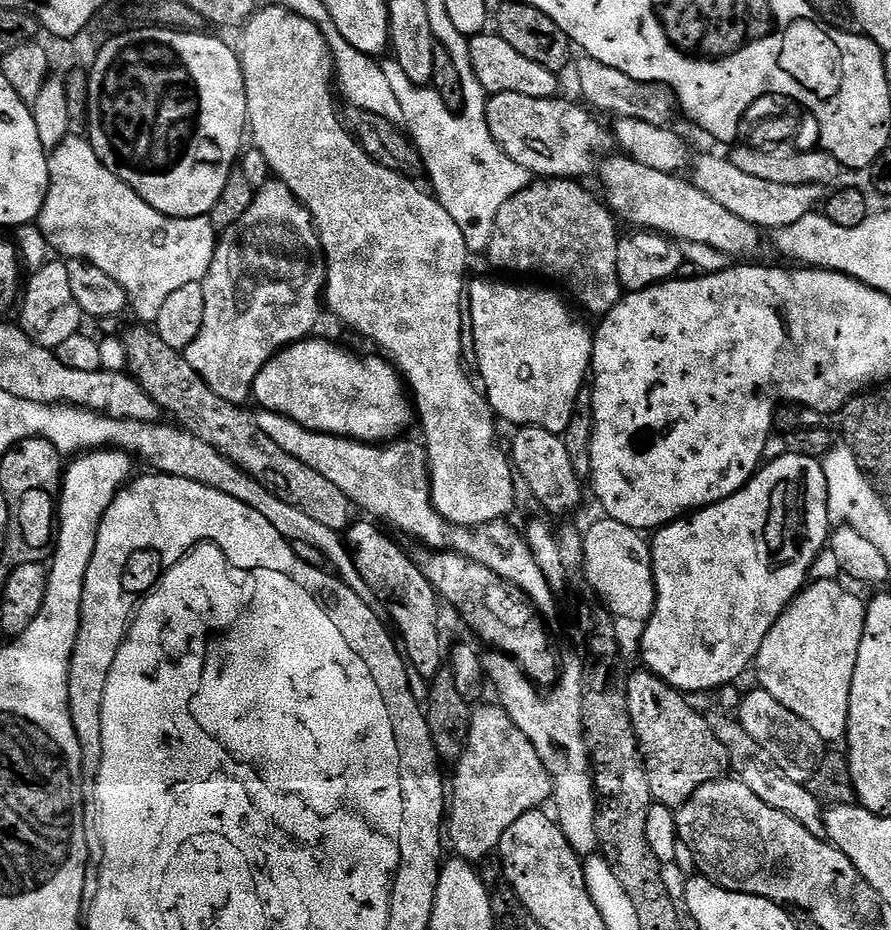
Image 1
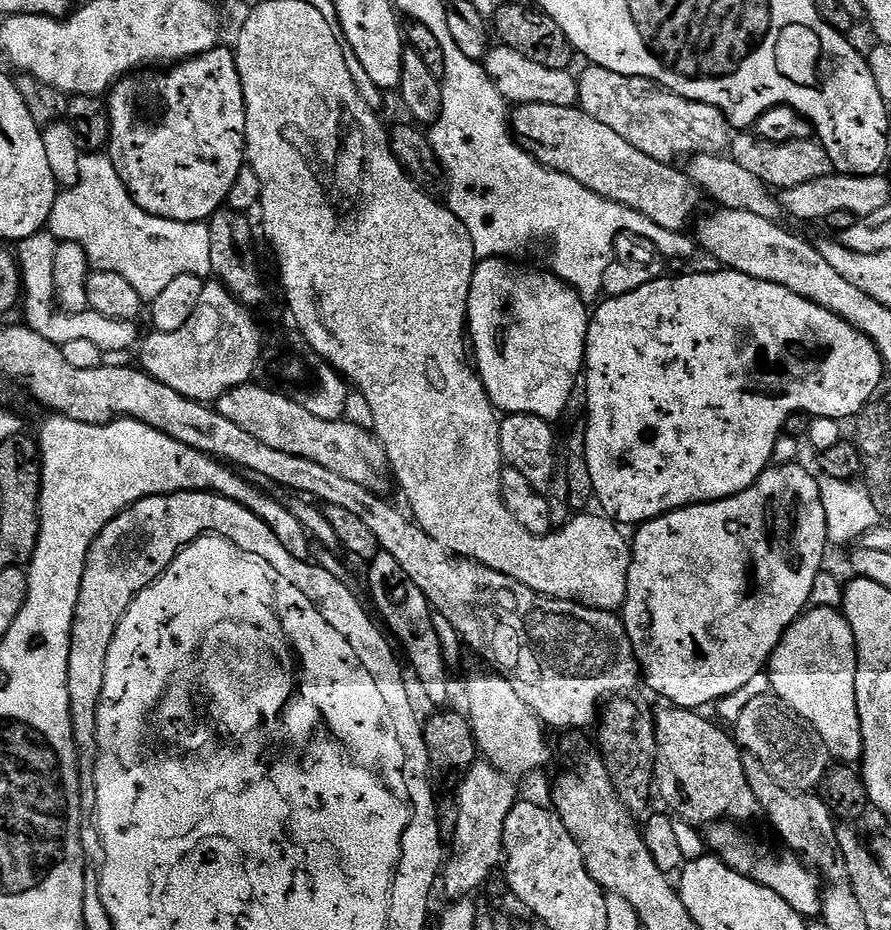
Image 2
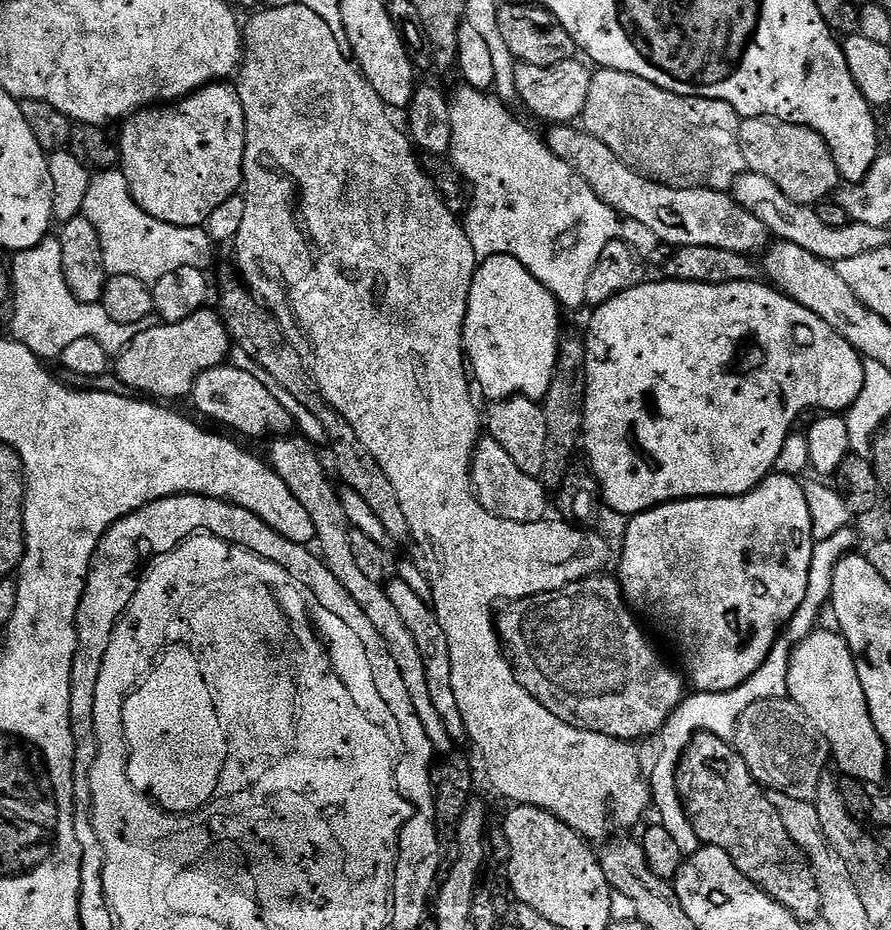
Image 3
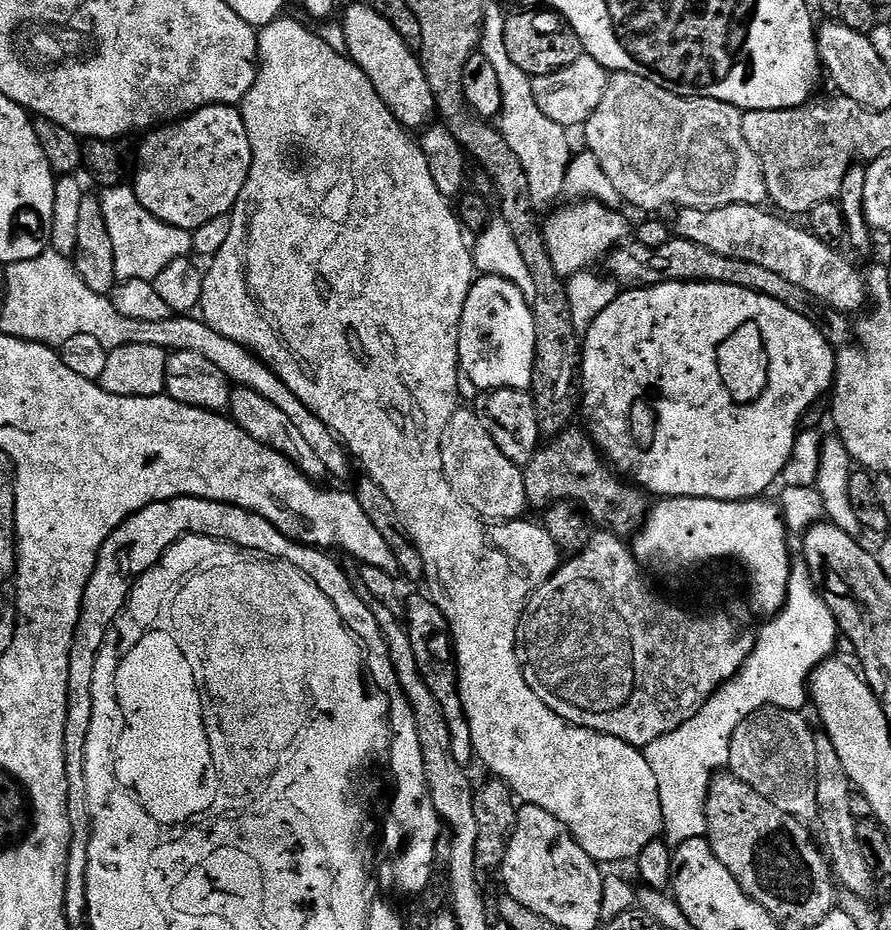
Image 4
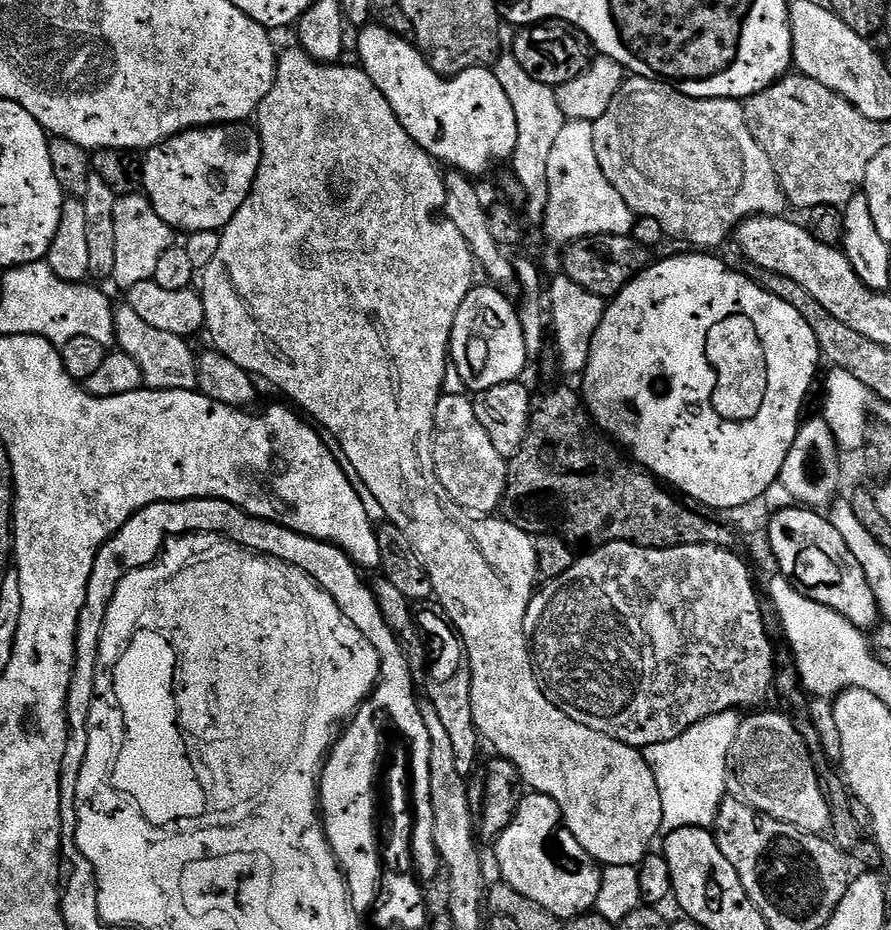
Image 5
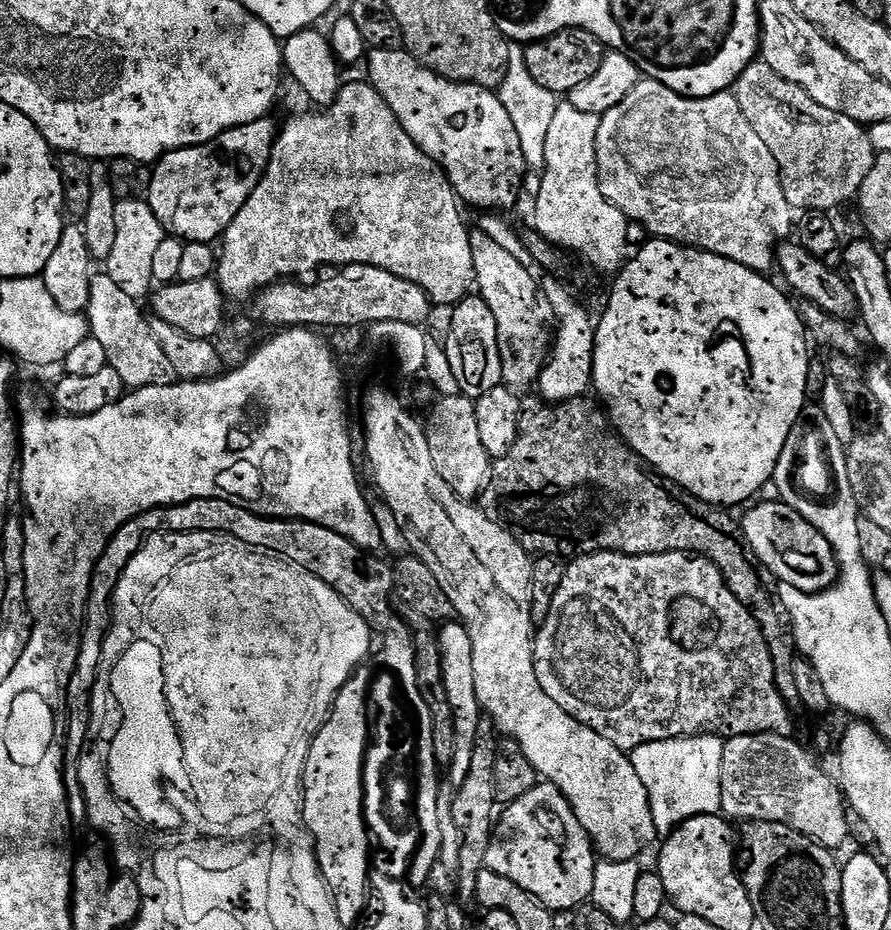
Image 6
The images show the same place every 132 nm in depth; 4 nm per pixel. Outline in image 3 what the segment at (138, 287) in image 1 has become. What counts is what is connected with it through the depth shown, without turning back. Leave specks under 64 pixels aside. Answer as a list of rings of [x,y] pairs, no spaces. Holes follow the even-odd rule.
[[[109,170],[92,176],[82,215],[98,230],[109,276],[129,276],[151,285],[166,278],[166,274],[174,274],[174,270],[182,270],[182,266],[207,269],[212,260],[214,245],[207,231],[203,227],[183,228],[150,218],[129,194],[123,171]],[[56,234],[45,236],[38,246],[15,253],[10,260],[10,309],[12,308],[11,339],[32,349],[37,354],[58,354],[78,338],[94,338],[110,354],[123,352],[142,330],[150,330],[158,323],[155,315],[142,318],[137,324],[114,322],[100,304],[78,302],[66,286],[62,274],[62,246]]]

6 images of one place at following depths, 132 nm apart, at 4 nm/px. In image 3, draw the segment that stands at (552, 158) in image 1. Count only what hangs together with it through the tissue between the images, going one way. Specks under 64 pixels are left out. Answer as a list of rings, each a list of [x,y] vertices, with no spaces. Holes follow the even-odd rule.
[[[558,124],[547,130],[549,131],[548,136],[546,135],[548,149],[558,158],[562,158],[562,162],[572,167],[587,182],[590,190],[594,190],[594,194],[598,194],[598,198],[602,198],[602,202],[606,202],[606,206],[614,209],[619,216],[634,218],[634,222],[642,222],[642,226],[654,230],[661,245],[672,244],[671,246],[676,248],[714,246],[718,250],[734,250],[745,254],[760,254],[769,247],[768,228],[754,218],[754,214],[750,214],[749,210],[744,210],[742,206],[736,204],[728,192],[715,192],[709,188],[671,188],[659,184],[648,179],[647,176],[639,176],[633,168],[626,166],[626,162],[618,158],[618,154],[614,154],[614,150],[610,150],[610,146],[606,146],[606,142],[598,142],[598,138],[585,132],[583,127]]]

